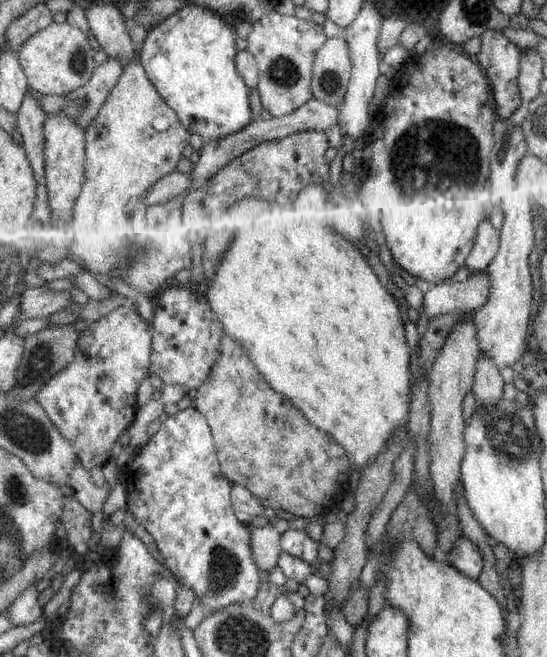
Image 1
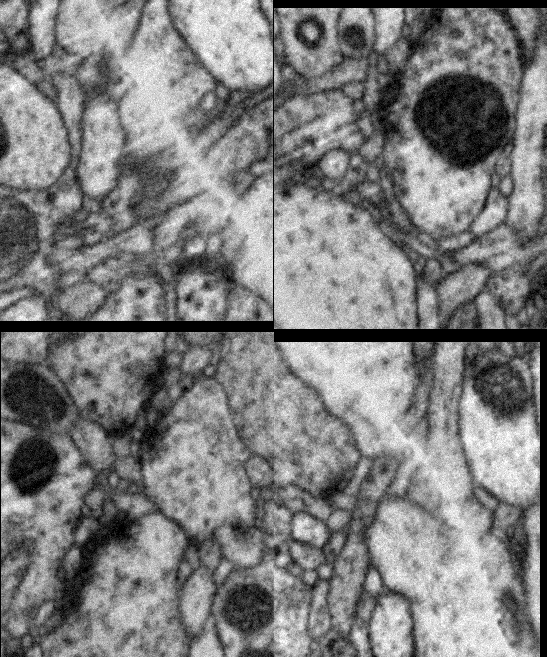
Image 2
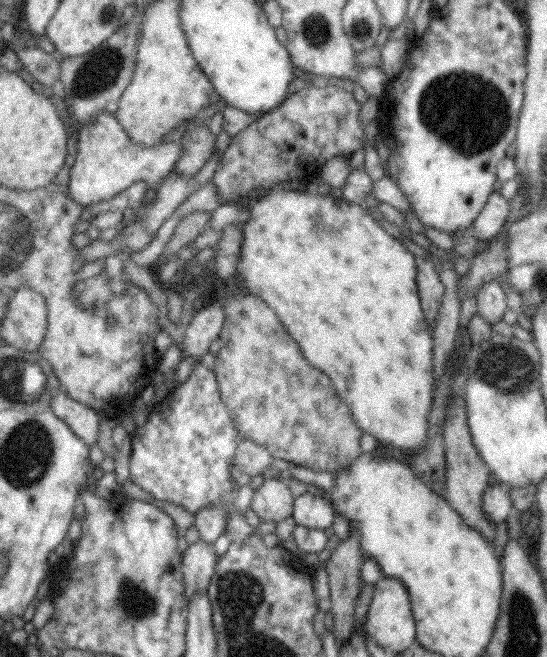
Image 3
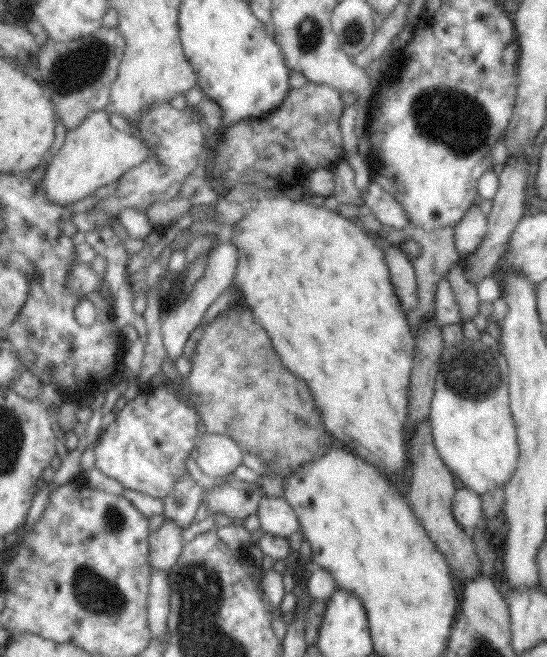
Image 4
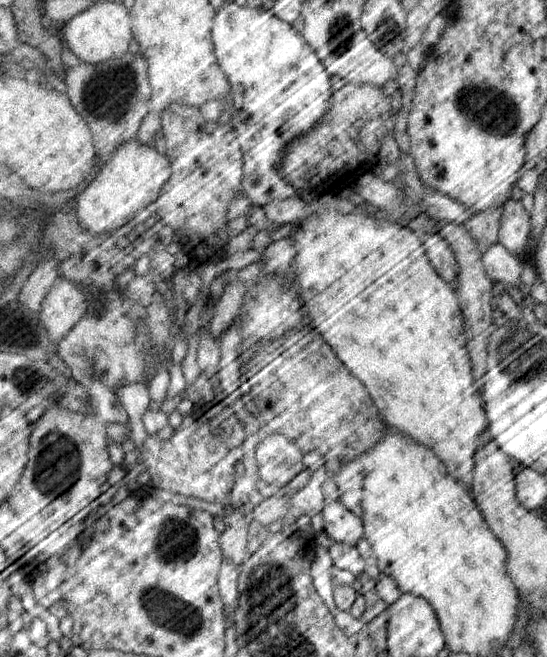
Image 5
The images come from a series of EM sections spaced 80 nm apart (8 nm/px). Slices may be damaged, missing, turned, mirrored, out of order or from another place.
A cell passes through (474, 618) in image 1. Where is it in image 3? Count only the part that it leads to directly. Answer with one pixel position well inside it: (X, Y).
(456, 580)

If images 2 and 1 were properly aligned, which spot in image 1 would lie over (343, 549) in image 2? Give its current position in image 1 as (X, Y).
(331, 567)

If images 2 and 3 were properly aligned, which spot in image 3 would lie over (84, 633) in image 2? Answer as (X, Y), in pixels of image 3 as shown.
(79, 623)

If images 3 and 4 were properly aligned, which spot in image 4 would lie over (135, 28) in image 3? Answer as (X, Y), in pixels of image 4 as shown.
(129, 22)

